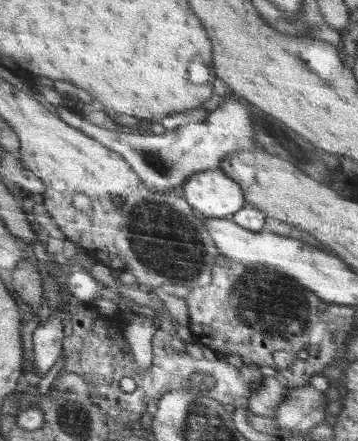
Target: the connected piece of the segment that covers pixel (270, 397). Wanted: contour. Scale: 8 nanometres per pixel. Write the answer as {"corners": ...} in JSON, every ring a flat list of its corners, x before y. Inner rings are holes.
{"corners":[[264,378,262,385,260,392,251,392,247,407,251,414,274,419,274,411,288,392,288,387,275,378]]}

